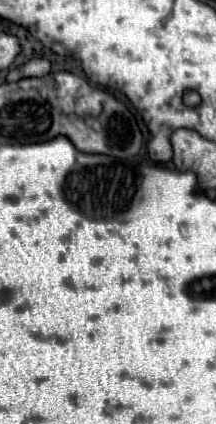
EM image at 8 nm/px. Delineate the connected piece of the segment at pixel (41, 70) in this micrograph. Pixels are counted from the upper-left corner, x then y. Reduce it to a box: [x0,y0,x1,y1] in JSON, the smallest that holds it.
[21,58,51,76]

